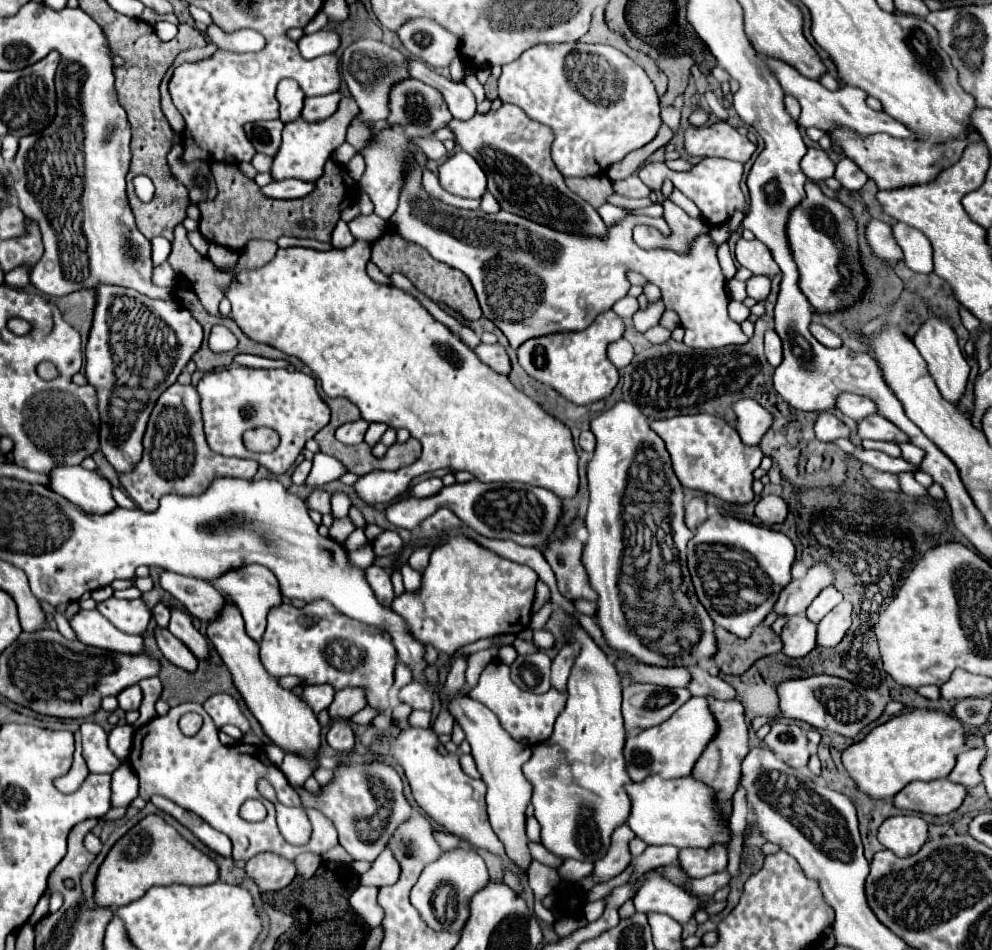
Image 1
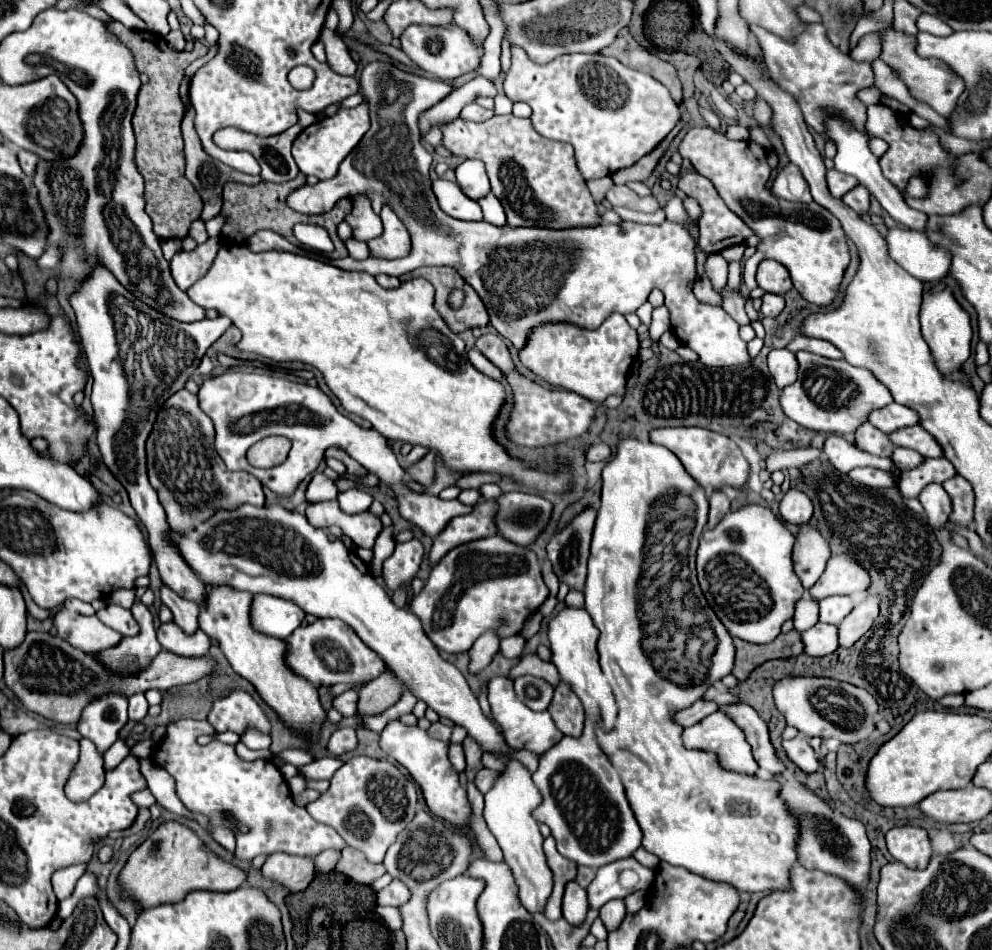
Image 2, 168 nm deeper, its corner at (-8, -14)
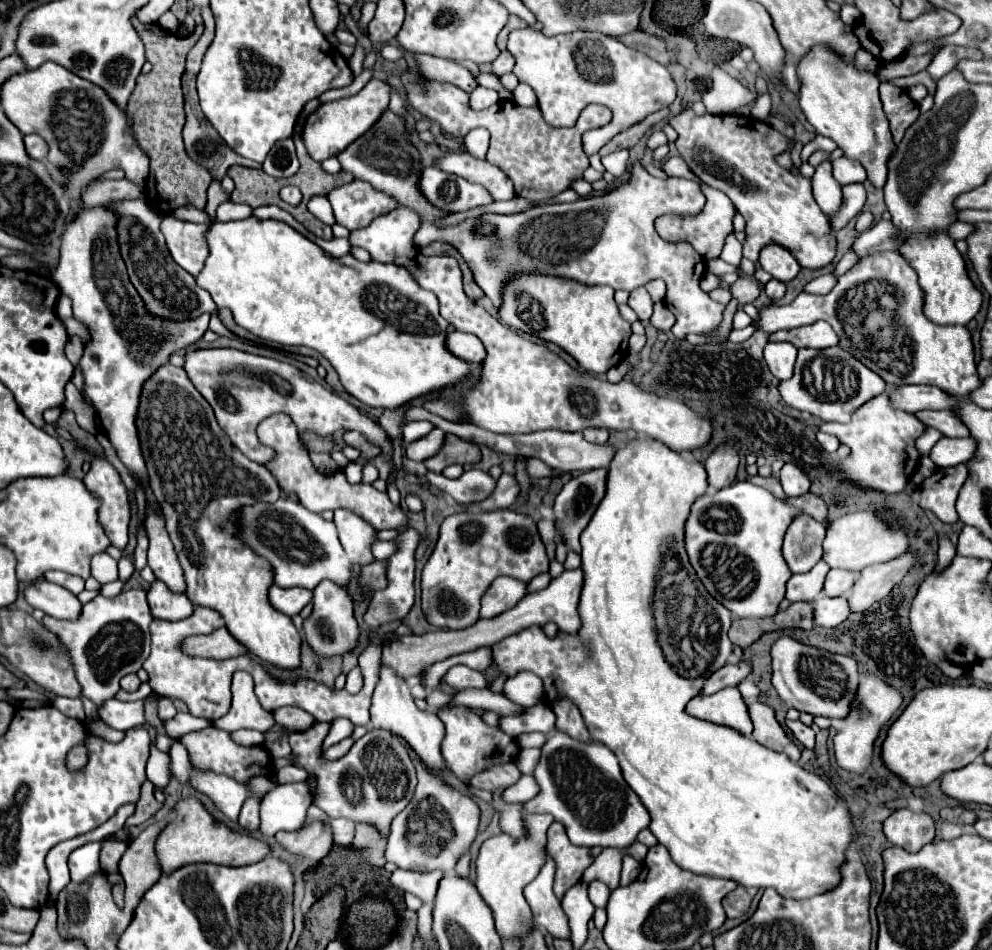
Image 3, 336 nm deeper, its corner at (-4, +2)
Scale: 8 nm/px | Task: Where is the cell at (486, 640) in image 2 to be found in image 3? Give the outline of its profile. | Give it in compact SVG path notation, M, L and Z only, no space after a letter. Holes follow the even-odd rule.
M508 576L496 578L488 588L486 596L482 598L480 618L492 618L516 606L528 594L526 586L528 586L526 582L516 578L508 578Z

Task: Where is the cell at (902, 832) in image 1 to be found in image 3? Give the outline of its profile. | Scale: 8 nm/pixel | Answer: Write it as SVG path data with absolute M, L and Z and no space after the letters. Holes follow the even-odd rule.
M902 808L886 818L884 834L890 844L900 846L906 852L918 852L934 840L934 820L924 812Z

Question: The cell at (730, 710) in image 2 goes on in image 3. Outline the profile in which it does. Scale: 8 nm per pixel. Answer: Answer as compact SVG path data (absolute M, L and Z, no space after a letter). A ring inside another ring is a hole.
M762 702L748 704L748 710L750 710L752 722L754 722L752 738L756 742L760 742L762 746L774 748L776 752L786 752L792 762L798 762L800 748L786 736L786 732L782 730L782 726L778 724L778 720L774 716L774 710Z

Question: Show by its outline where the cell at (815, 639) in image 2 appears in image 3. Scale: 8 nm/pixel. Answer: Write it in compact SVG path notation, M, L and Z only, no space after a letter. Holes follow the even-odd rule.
M846 596L818 598L814 602L814 624L834 628L850 616L850 604Z

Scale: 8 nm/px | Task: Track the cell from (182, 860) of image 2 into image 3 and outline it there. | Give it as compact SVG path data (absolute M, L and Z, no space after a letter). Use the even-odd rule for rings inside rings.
M184 798L176 804L176 818L162 830L156 842L156 852L160 858L162 872L174 872L176 868L182 868L192 862L248 866L252 862L264 860L270 854L270 846L258 838L252 838L250 834L234 832L228 826L216 822L200 800Z

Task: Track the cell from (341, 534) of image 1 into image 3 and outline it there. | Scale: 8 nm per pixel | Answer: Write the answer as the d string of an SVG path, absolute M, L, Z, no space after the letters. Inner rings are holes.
M272 414L270 418L262 420L258 426L258 438L264 446L270 446L274 450L274 458L266 464L266 468L274 474L284 494L296 494L296 498L312 512L324 512L324 510L336 510L336 508L350 508L364 520L368 520L376 530L384 528L400 528L408 524L408 514L390 502L386 492L378 492L370 484L350 484L344 476L344 472L336 472L332 476L320 474L316 466L312 464L308 450L300 444L296 424L288 414Z

